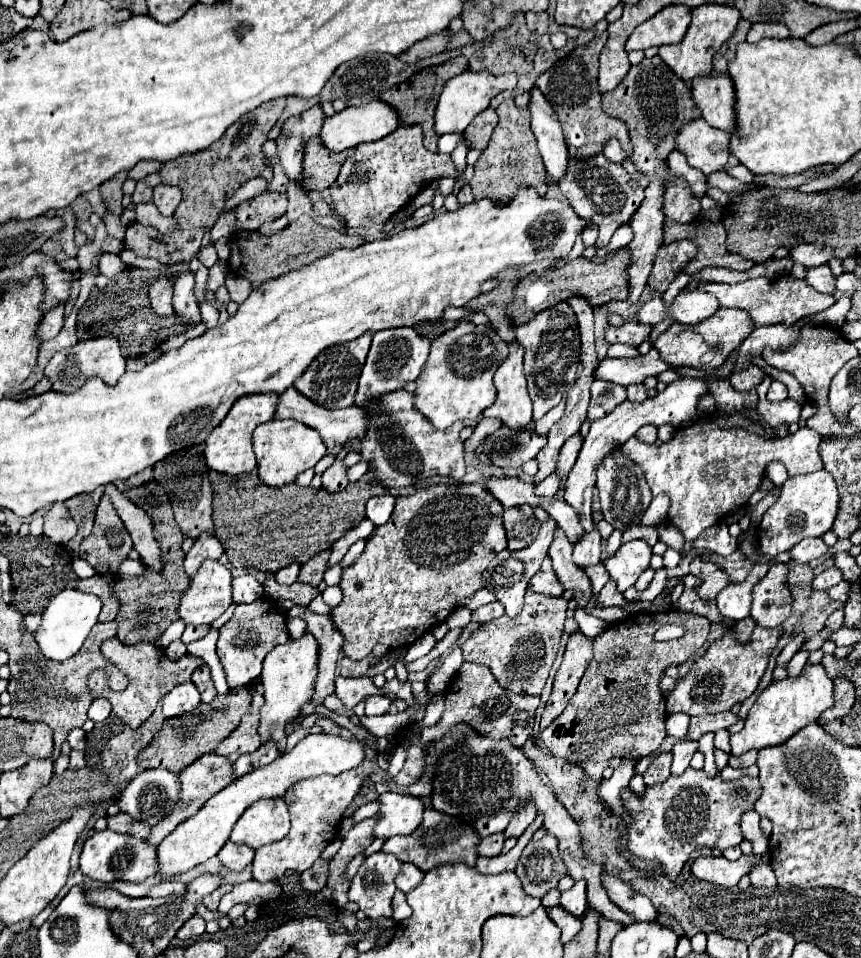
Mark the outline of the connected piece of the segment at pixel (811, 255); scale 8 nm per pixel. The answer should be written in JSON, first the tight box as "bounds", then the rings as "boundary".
{"bounds":[789,244,833,268],"boundary":[[[799,244],[797,248],[793,248],[789,252],[789,258],[797,264],[803,264],[803,266],[811,268],[811,266],[827,264],[829,258],[833,258],[833,250],[823,248],[823,246],[815,246],[815,244]]]}

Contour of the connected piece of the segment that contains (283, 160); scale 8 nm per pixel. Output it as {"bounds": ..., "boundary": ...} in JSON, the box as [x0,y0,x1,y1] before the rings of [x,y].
{"bounds":[275,104,325,194],"boundary":[[[315,104],[307,112],[285,120],[281,134],[275,140],[277,142],[277,160],[279,160],[285,176],[291,182],[295,182],[305,194],[309,194],[309,192],[303,188],[303,148],[313,134],[321,132],[323,120],[325,120],[325,114],[323,114],[321,106]]]}

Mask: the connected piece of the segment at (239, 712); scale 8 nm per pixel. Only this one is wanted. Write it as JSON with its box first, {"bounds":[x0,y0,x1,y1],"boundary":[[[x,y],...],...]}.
{"bounds":[137,690,251,774],"boundary":[[[249,690],[243,692],[229,692],[225,696],[217,696],[209,704],[199,704],[193,712],[187,712],[185,716],[177,718],[167,718],[153,738],[153,742],[137,754],[137,766],[139,770],[149,770],[149,768],[167,768],[173,774],[179,774],[183,768],[193,764],[199,756],[213,752],[213,748],[225,740],[233,732],[233,728],[239,726],[241,716],[247,712],[251,702]]]}

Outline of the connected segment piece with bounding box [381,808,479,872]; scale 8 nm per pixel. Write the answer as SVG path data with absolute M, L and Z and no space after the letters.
M427 808L423 812L423 820L421 820L419 828L413 834L393 836L393 838L385 840L381 852L395 854L401 862L409 862L409 864L417 866L423 872L429 872L437 866L457 864L457 862L463 862L467 866L475 866L475 860L477 860L475 846L477 846L477 842L479 842L479 836L473 832L471 826L459 822L459 828L457 828L457 818Z

